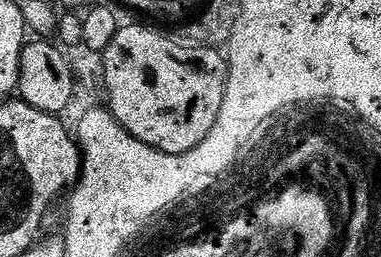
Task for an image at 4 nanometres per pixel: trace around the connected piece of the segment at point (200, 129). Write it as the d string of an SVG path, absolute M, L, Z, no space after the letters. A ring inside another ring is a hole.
M120 26L117 37L109 41L102 51L103 73L101 86L107 90L105 106L111 116L137 141L170 155L184 155L205 137L209 137L209 129L217 121L217 113L221 113L221 101L225 101L227 88L227 60L214 47L200 47L190 41L178 43L151 27Z

